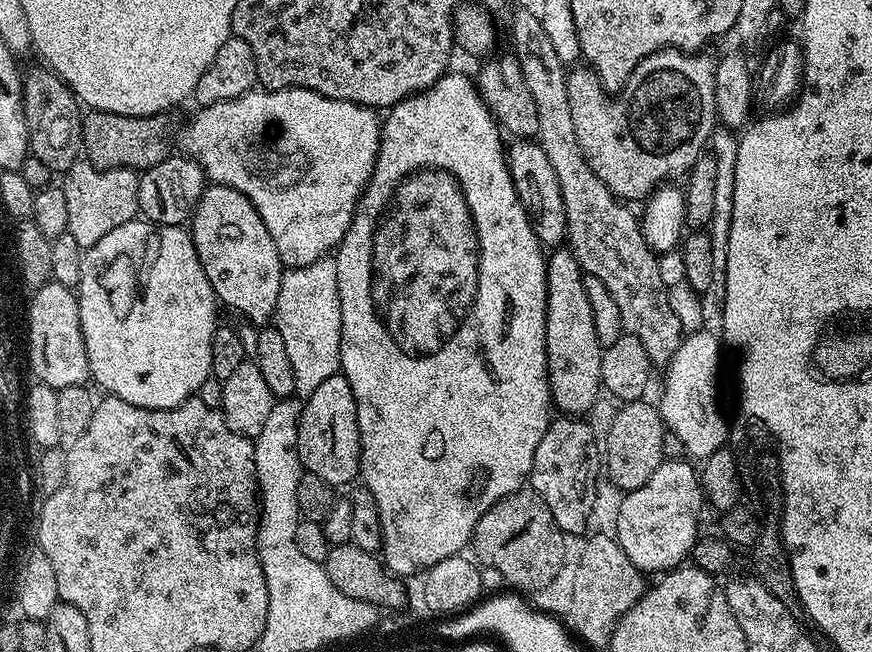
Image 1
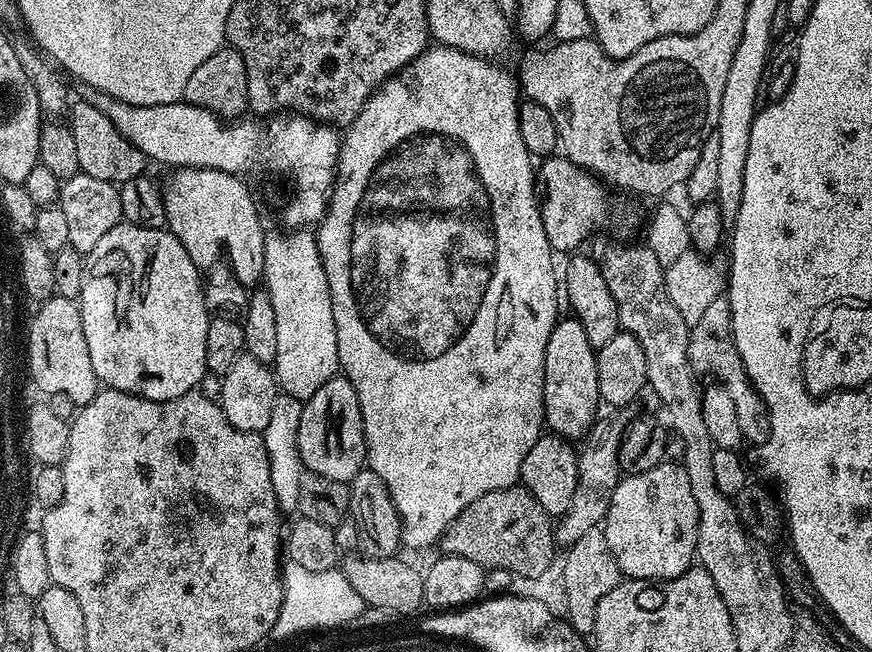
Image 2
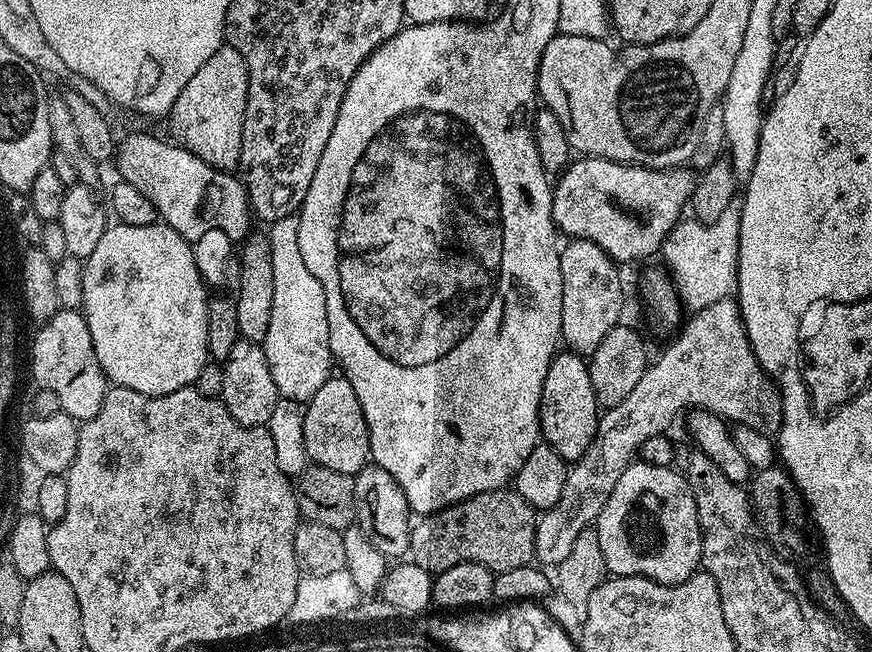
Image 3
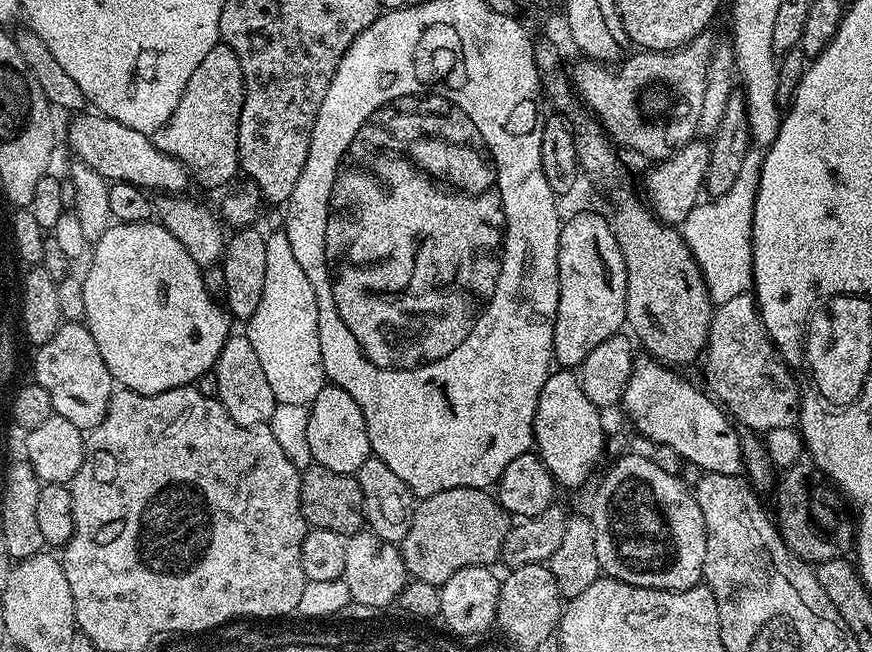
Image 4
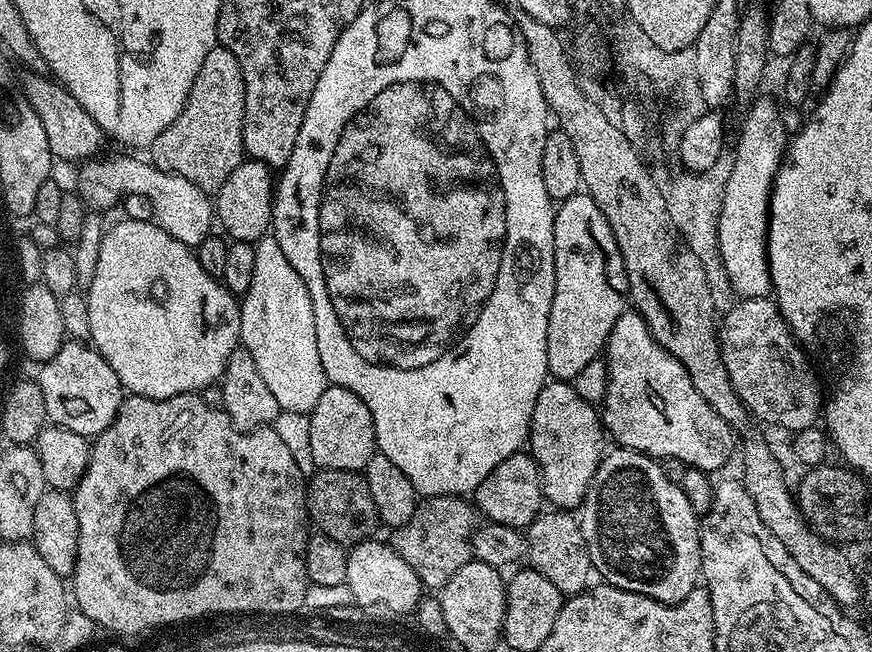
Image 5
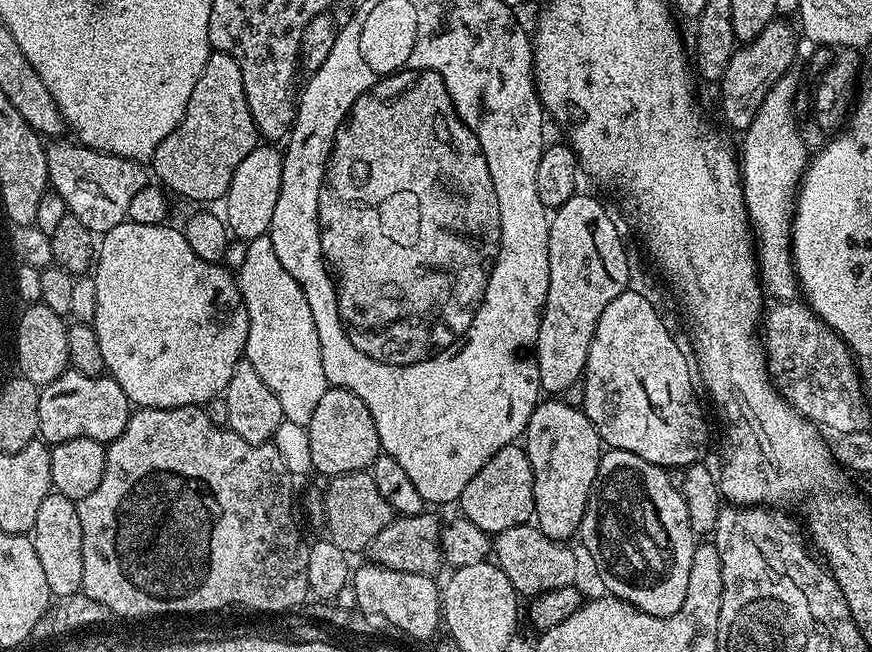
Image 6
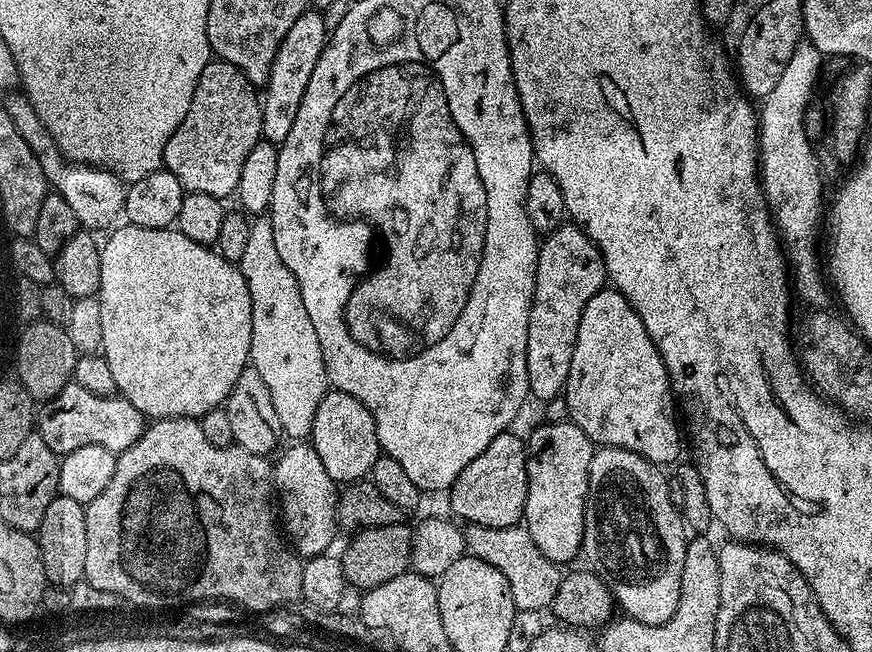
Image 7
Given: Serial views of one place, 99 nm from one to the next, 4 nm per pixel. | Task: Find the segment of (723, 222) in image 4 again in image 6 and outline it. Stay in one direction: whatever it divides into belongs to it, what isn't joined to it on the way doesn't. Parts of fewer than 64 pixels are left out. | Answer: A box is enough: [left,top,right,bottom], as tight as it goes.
[738,70,810,302]

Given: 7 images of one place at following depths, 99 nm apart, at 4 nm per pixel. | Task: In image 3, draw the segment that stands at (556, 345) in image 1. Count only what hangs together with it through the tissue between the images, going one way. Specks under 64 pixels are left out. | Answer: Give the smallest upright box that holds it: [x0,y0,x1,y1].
[540,350,600,462]

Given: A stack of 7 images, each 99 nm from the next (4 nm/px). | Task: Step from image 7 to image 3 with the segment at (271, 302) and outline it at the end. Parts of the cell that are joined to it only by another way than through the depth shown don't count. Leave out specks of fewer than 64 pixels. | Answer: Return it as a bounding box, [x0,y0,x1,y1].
[262,216,334,402]

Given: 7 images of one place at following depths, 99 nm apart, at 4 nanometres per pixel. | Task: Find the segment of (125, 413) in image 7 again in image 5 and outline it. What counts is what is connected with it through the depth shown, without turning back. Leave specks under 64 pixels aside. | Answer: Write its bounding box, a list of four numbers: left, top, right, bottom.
[38,339,126,438]

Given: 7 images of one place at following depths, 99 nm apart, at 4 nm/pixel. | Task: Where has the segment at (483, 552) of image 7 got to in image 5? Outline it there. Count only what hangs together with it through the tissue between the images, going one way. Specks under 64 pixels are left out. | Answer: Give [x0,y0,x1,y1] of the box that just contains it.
[526,510,594,597]

